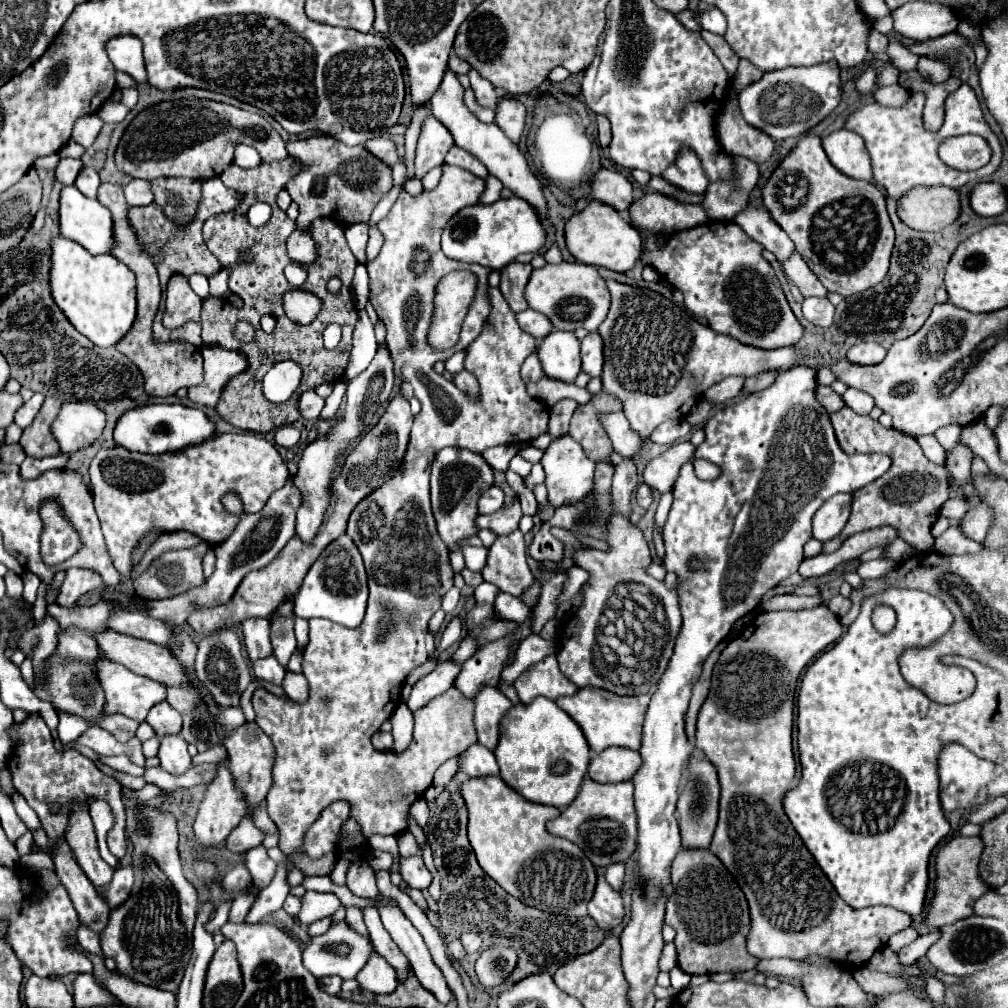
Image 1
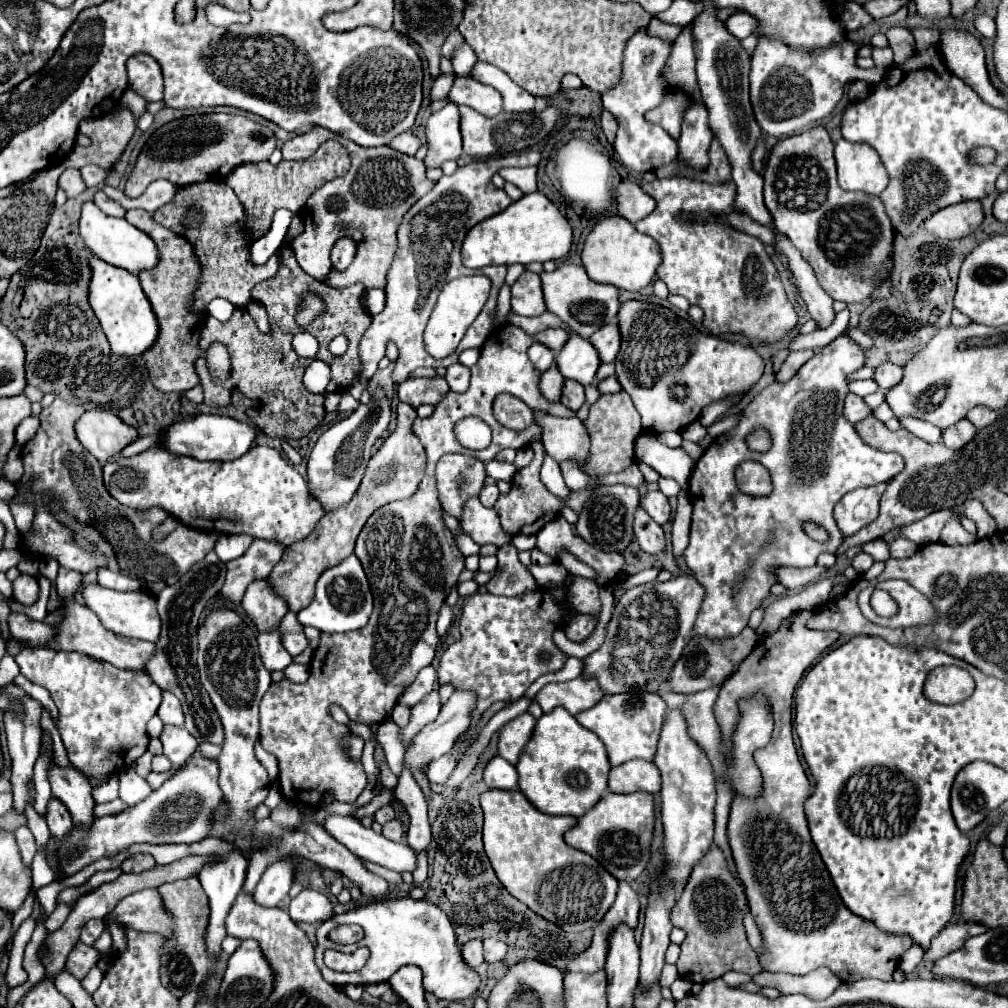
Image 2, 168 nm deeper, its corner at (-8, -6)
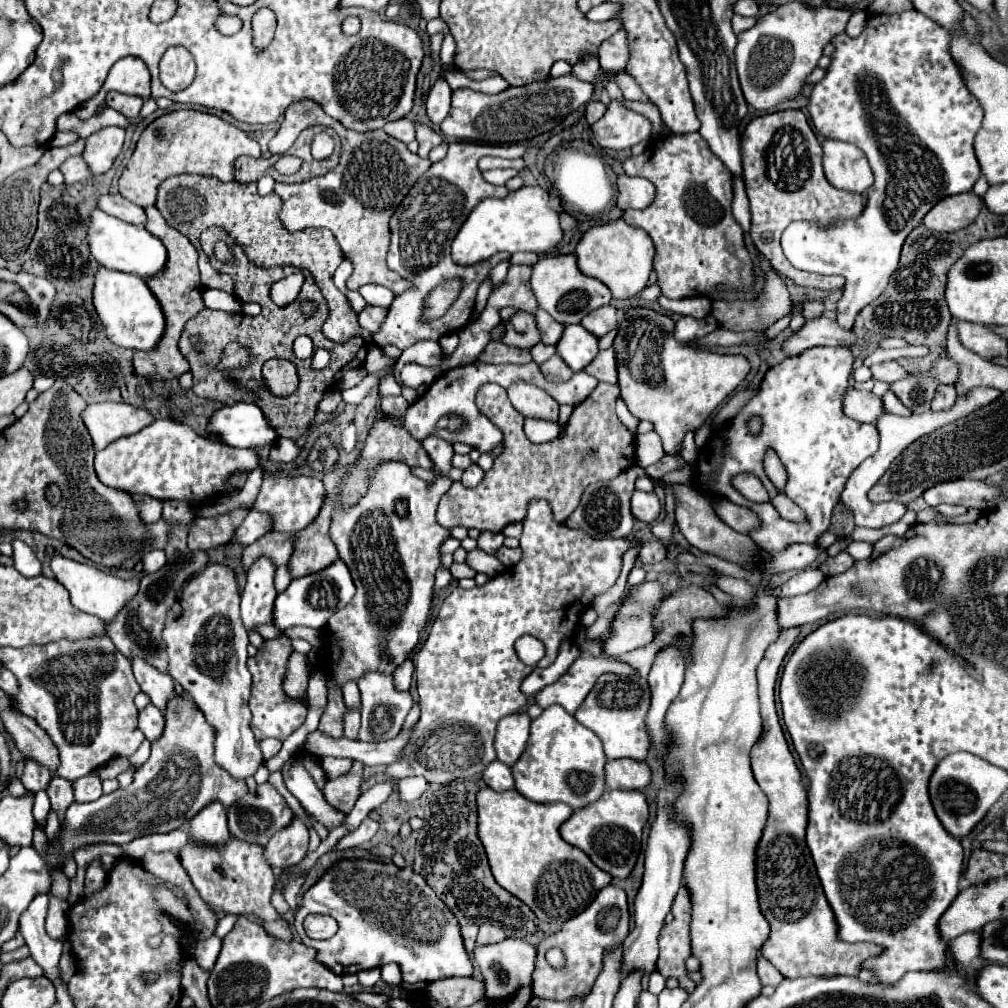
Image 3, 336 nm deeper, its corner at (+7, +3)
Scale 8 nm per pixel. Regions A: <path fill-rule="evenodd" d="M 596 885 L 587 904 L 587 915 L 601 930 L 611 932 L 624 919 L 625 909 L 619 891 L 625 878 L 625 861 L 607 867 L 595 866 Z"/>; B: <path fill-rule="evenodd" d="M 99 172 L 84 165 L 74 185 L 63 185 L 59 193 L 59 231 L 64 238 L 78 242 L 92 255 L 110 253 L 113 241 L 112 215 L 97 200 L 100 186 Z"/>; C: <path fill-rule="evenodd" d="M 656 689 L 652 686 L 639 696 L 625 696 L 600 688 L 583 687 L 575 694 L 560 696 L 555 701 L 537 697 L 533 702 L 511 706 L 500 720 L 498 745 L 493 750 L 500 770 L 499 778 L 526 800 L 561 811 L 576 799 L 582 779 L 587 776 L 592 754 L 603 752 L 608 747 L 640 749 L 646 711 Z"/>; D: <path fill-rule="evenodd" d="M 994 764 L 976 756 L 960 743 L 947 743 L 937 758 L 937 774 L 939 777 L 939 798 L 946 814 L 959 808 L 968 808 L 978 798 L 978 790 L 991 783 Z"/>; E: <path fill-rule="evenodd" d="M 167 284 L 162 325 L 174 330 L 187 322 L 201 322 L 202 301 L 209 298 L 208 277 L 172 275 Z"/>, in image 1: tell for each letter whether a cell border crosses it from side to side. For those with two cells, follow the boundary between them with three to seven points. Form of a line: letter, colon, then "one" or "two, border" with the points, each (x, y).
A: two, border (605, 867), (605, 879), (618, 891)
B: two, border (74, 184), (76, 188), (89, 198), (96, 199)
C: two, border (555, 700), (555, 703), (580, 729), (592, 753)
D: one
E: two, border (187, 277), (189, 285), (203, 299)

